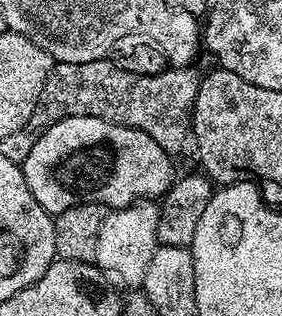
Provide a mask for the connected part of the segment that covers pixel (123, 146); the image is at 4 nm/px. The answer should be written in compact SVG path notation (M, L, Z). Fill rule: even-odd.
M71 115L59 119L34 141L34 149L24 158L23 169L26 185L30 185L30 193L34 193L34 201L42 205L49 215L55 217L66 209L79 203L100 203L109 209L128 207L131 203L159 200L174 182L172 175L173 156L154 141L154 137L146 137L138 129L130 129L126 125L111 123L89 115Z

